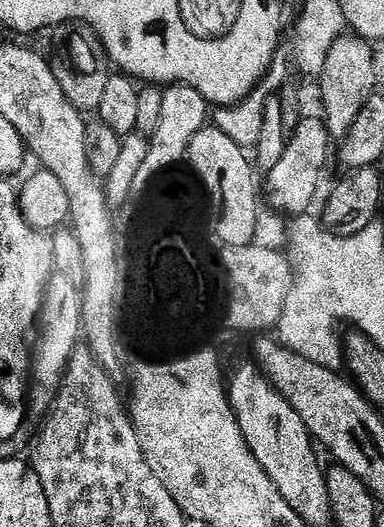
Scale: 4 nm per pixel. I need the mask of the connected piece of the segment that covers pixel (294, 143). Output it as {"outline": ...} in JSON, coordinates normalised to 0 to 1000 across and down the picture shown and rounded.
{"outline":[[[828,224],[820,226],[794,226],[776,231],[750,258],[747,269],[740,279],[737,294],[729,306],[721,307],[711,324],[706,324],[690,336],[690,374],[703,389],[703,393],[727,402],[695,402],[693,408],[667,410],[664,431],[669,423],[669,435],[659,442],[661,454],[654,454],[656,467],[677,469],[682,472],[706,472],[716,476],[732,476],[742,465],[732,459],[729,444],[706,435],[706,421],[716,419],[721,408],[719,404],[740,404],[747,408],[779,408],[802,402],[813,393],[815,378],[826,366],[831,355],[831,343],[836,340],[836,328],[852,309],[852,294],[857,290],[857,277],[862,277],[862,266],[854,256],[854,249],[846,241],[844,231],[836,231]]]}

